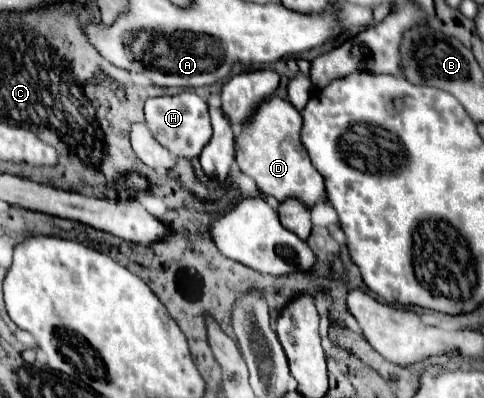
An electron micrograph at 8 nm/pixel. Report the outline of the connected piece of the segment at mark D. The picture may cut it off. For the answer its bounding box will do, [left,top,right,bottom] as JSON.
[236,96,326,206]

